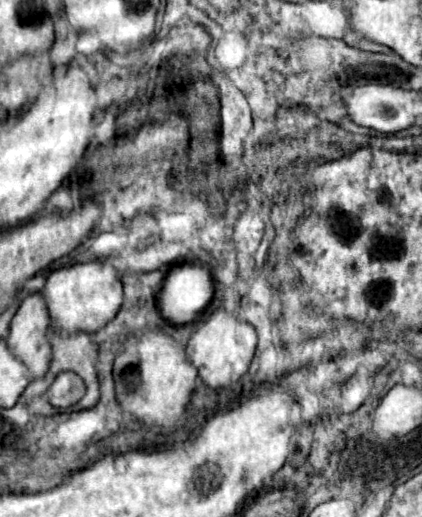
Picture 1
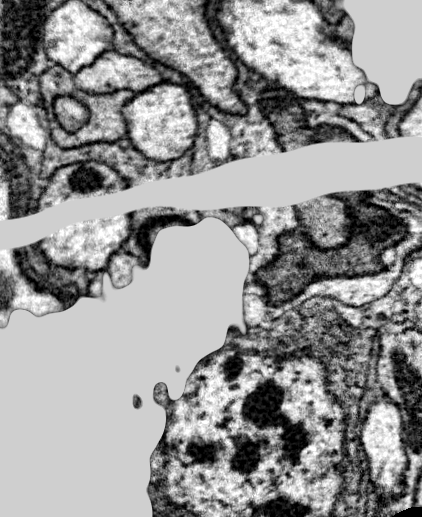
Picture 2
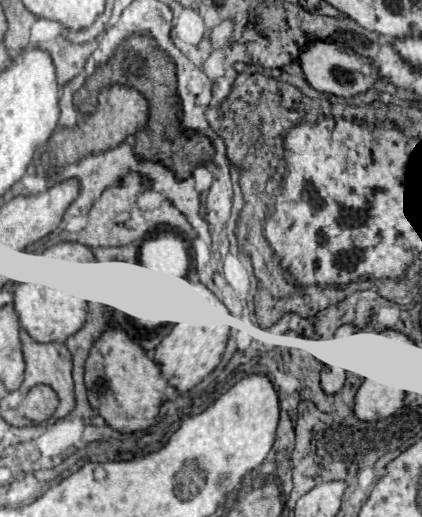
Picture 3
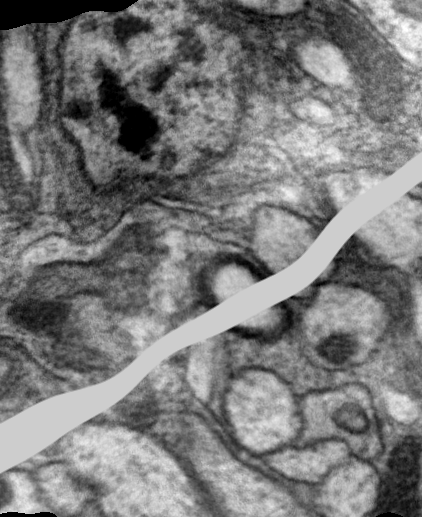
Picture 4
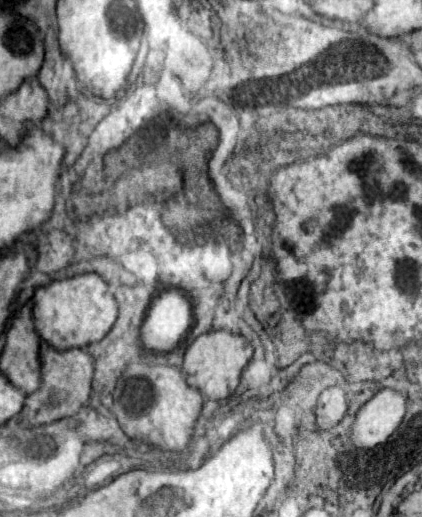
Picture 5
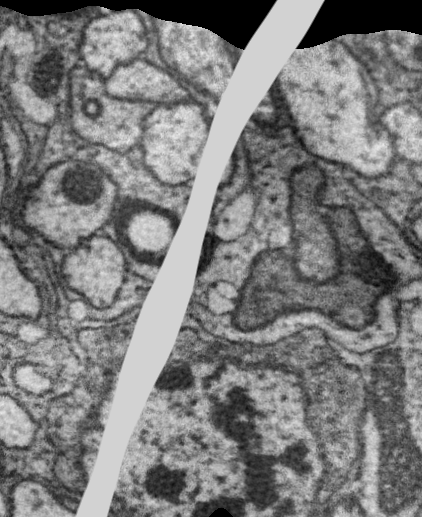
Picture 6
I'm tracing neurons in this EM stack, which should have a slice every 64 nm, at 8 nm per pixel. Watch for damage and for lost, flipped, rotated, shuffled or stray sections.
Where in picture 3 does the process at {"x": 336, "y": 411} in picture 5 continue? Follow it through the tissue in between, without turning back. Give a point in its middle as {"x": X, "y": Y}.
{"x": 333, "y": 378}

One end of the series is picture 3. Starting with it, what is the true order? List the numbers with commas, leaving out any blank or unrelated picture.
3, 1, 2, 4, 6, 5

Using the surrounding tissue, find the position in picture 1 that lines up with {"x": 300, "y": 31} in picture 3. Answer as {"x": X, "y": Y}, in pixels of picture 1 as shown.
{"x": 343, "y": 66}

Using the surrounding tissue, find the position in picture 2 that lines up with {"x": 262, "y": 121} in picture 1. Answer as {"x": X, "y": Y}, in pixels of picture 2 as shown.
{"x": 361, "y": 314}

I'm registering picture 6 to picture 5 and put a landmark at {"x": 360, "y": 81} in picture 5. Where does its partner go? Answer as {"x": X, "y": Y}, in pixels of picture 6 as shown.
{"x": 380, "y": 477}

